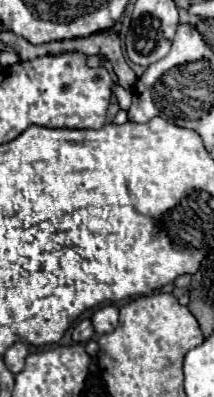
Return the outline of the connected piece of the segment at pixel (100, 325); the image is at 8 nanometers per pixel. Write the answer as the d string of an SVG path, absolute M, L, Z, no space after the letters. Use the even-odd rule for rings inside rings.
M112 304L98 308L92 316L92 324L94 324L96 334L112 332L118 326L118 308L112 306Z

